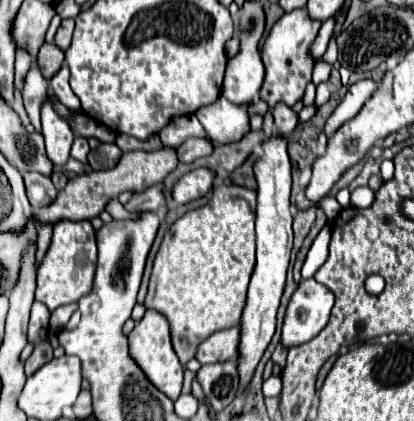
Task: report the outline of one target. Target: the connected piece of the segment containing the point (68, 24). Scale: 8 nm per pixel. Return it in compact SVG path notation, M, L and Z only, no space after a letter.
M72 18L62 20L62 26L60 26L58 32L56 32L56 44L58 44L62 50L66 50L66 48L70 46L70 42L72 42L72 34L74 34L74 20L72 20Z

